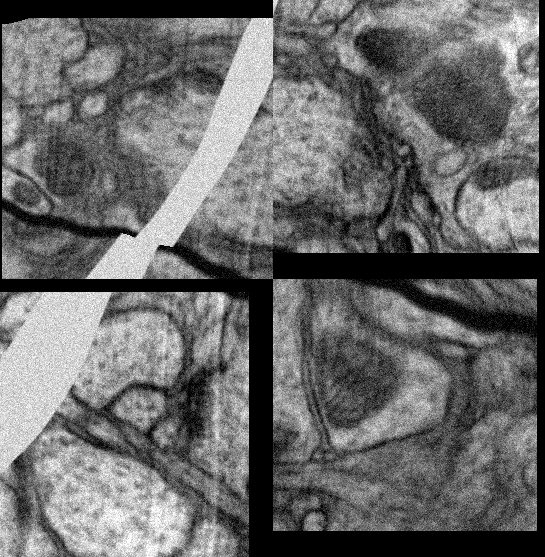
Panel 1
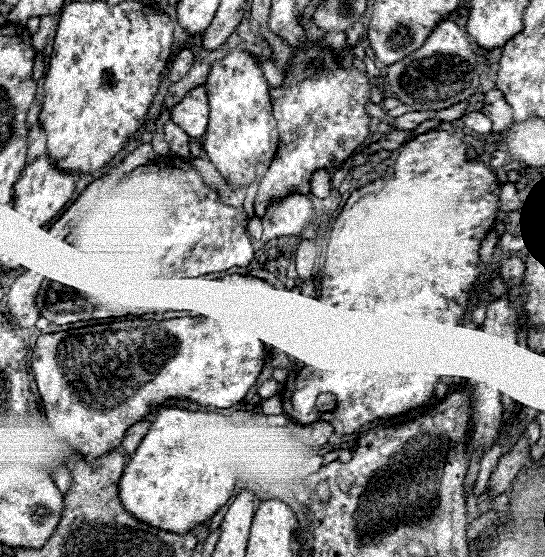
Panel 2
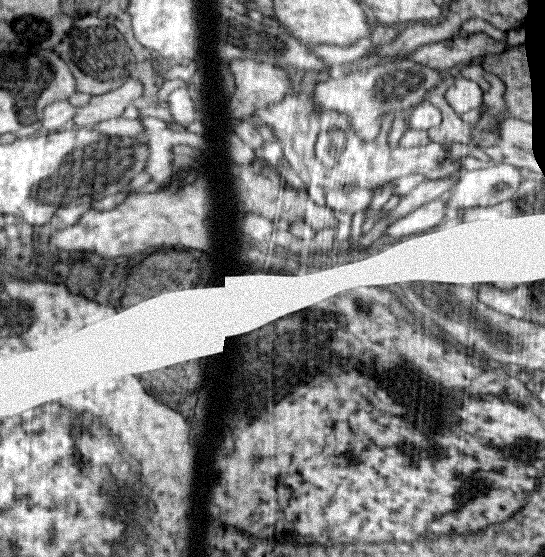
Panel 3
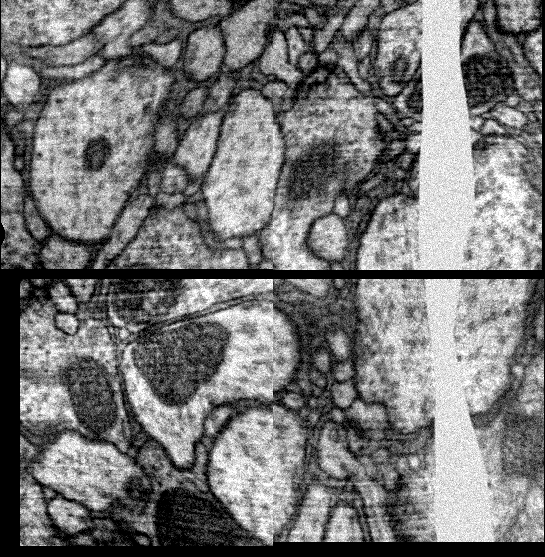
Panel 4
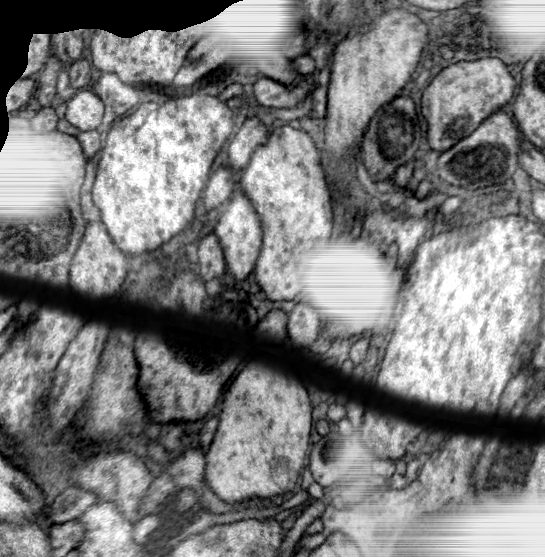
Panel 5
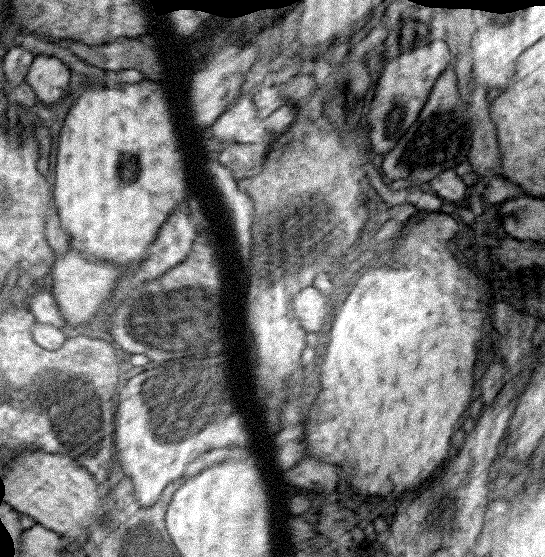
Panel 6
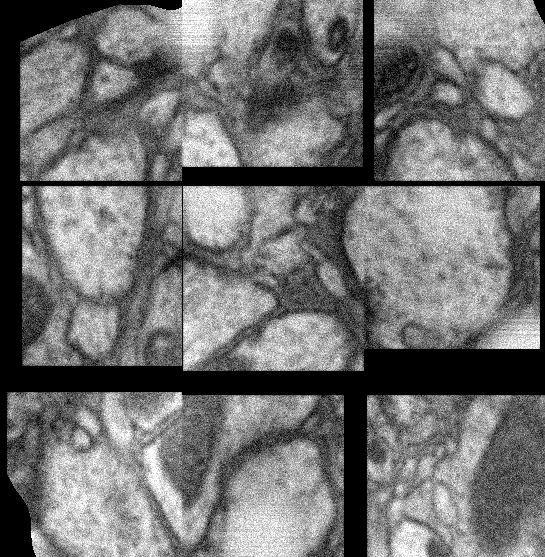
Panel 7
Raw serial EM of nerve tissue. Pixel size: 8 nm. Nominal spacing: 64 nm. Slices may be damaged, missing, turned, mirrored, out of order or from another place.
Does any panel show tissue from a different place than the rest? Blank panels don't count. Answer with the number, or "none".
3

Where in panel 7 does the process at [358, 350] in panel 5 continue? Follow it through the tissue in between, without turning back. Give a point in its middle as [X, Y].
[329, 275]

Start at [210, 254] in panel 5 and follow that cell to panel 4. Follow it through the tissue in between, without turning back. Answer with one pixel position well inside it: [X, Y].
[174, 179]

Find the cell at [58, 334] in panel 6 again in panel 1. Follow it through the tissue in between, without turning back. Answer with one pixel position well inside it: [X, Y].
[313, 524]

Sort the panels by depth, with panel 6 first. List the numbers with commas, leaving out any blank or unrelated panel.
6, 4, 2, 7, 1, 5

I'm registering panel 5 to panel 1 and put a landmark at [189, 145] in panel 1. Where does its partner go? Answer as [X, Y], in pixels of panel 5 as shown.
[470, 304]

